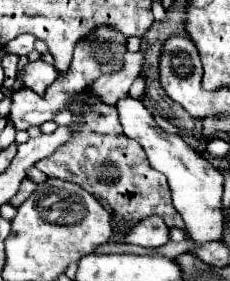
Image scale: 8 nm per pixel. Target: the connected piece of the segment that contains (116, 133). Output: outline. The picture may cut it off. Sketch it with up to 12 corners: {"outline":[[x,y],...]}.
{"outline":[[87,88],[73,138],[35,166],[75,182],[135,226],[185,228],[167,178]]}

